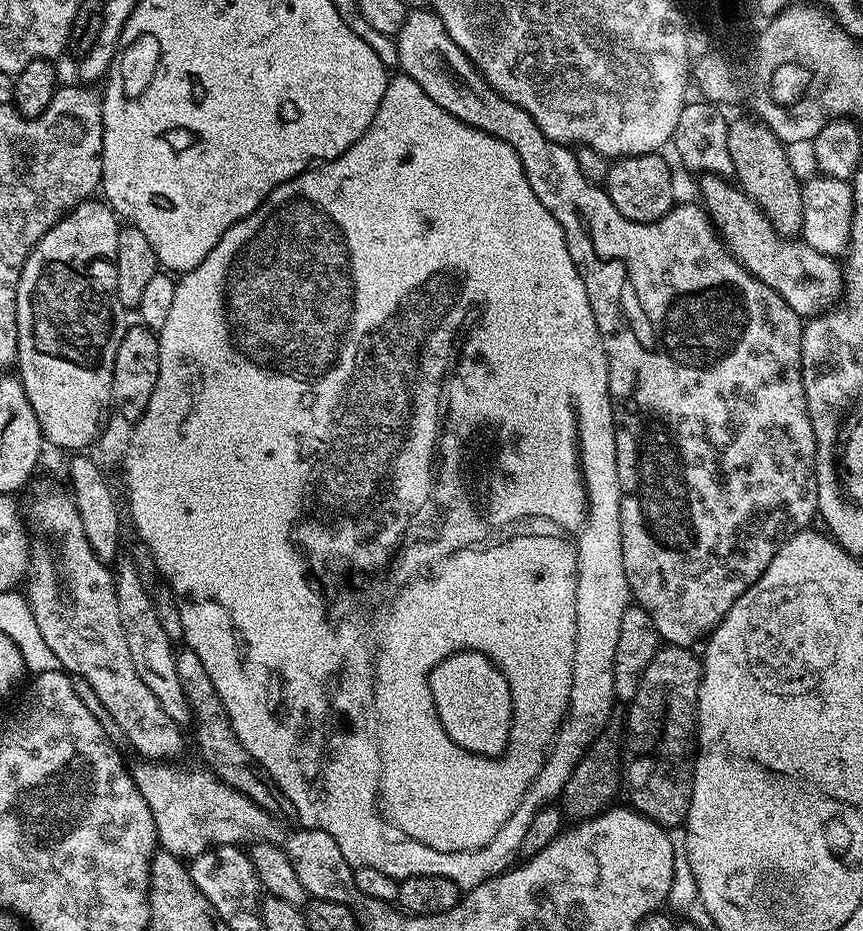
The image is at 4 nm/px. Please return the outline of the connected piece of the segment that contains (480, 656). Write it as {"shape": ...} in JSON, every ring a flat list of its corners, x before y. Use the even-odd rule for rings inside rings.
{"shape":[[466,646,462,651,446,654,425,675,424,686,429,689,429,701,438,715,440,731,449,742,466,744,480,750,480,756,496,759,508,751,508,735,514,726,508,674,484,654,484,649]]}

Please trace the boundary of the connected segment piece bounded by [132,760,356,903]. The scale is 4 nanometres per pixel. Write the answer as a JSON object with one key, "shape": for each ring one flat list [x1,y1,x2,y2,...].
{"shape":[[139,761,133,765,132,773,139,792,151,808,156,826,157,841,161,849,183,860,191,860,214,847,238,846,241,844,269,843,282,845,284,852,291,858,295,874,307,895,313,899,349,903,355,895,355,869,346,862,337,842,330,834,316,829,298,828,287,837,283,823,274,819,268,812,251,802,240,791,223,783,207,769,186,768,179,763,167,761]]}

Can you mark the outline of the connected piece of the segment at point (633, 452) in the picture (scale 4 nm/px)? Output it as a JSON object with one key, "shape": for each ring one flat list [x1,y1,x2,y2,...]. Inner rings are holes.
{"shape":[[427,7,416,8,407,13,402,30,394,37,396,56,400,59,399,71,409,76,442,110,446,110,463,124,496,136,518,154,524,167,530,190,546,206,550,214,562,226,566,246,582,282,586,286,588,305,594,314,596,329,608,363,608,389,612,399,612,417,616,423,616,465,621,490,621,536,622,563,631,599,654,622,661,641,672,646,692,646,695,640,703,641,726,618,730,606,762,578,766,566,778,554,778,550,794,534,805,531,812,519,817,519,822,492,816,485,816,442,814,426,808,413,806,390,802,382,802,318,786,304,773,288,766,286,756,276,751,276,724,246,707,212,699,203,677,203,661,220,639,224,626,219,610,202,607,191,601,185,592,184,584,177,576,161,575,151,569,145,555,144,524,110,502,98,485,82,479,70,468,60,467,54,446,34,440,17]]}

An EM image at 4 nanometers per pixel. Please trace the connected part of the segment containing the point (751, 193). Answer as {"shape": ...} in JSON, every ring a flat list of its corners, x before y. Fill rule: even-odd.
{"shape":[[755,118,732,120,728,125,726,146,730,146,730,162,734,162,735,183,760,207,779,236,796,238,802,226,801,181,788,165,789,149,776,135]]}

